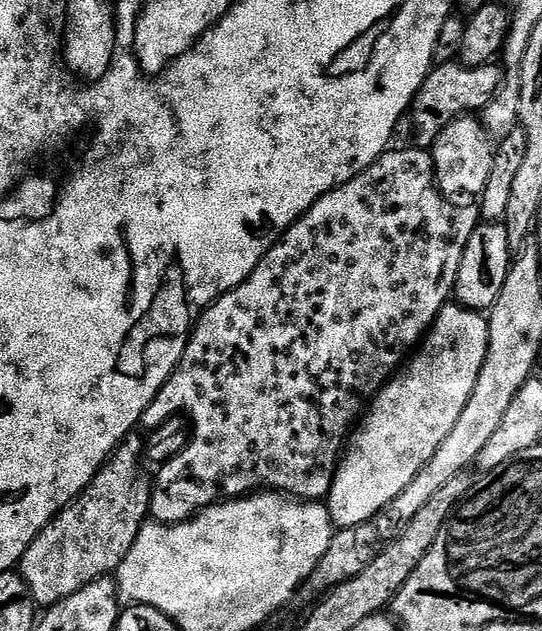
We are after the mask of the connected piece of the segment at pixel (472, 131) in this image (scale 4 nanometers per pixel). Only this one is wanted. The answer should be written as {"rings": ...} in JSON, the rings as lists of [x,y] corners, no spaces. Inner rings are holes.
{"rings":[[[462,115],[454,119],[437,138],[431,153],[434,164],[434,177],[438,189],[447,196],[459,198],[461,194],[484,193],[493,171],[493,150],[491,138],[484,127],[484,123],[470,115]],[[455,194],[455,195],[453,195]]]}

